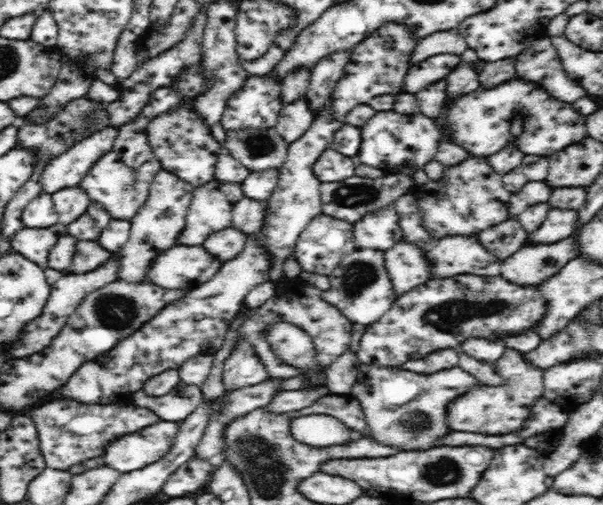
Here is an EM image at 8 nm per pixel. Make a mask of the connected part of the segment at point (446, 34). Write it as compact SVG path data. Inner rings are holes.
M455 30L440 31L420 40L412 52L412 64L424 62L436 54L462 54L466 50L466 42Z

